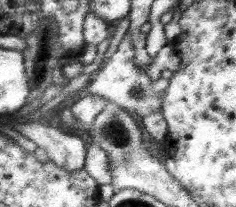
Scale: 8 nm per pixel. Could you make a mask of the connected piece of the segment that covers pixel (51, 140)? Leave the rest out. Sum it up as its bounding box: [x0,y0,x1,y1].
[16,123,86,171]

